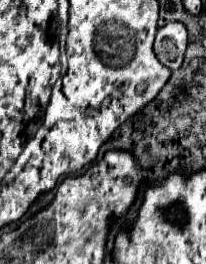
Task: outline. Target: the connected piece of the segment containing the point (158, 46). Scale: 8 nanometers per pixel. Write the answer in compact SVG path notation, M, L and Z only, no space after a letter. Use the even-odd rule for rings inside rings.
M167 22L155 36L155 56L171 70L179 70L187 50L187 28L181 22Z

